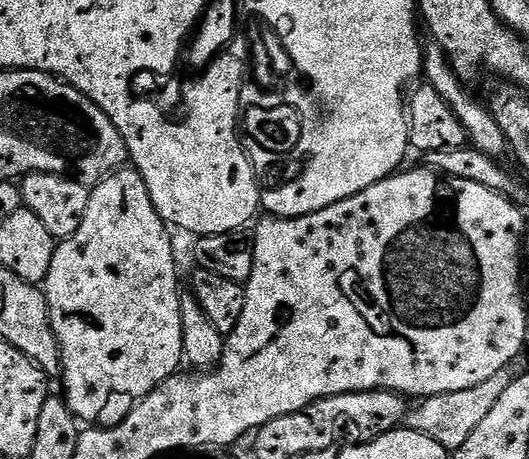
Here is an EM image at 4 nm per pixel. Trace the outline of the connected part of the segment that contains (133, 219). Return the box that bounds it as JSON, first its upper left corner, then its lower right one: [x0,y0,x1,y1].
[42,168,185,429]

